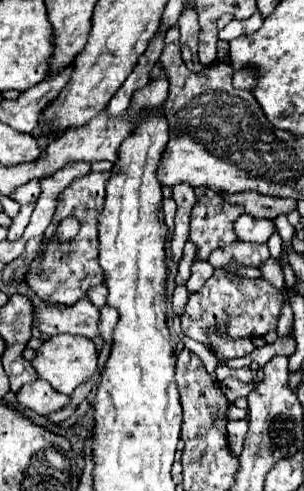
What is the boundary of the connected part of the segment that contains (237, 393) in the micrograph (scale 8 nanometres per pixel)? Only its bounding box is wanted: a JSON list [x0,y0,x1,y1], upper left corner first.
[220,367,264,402]

